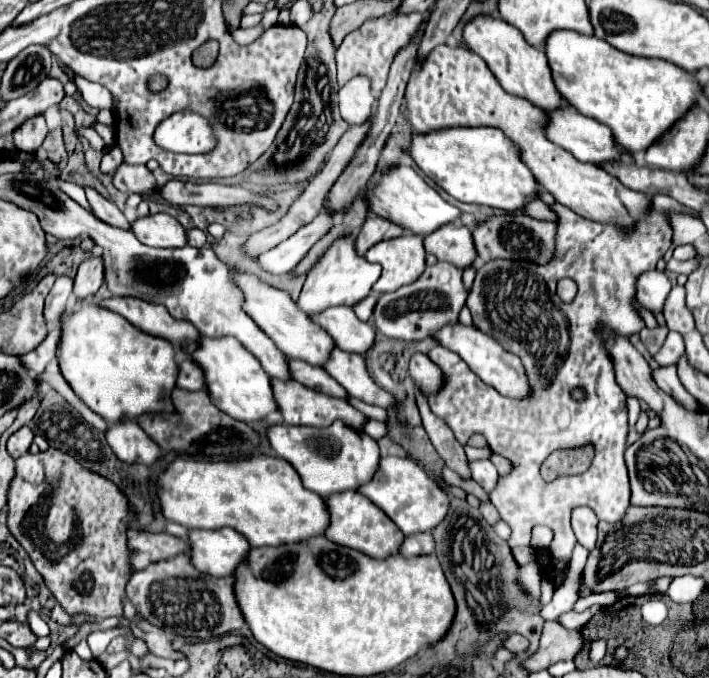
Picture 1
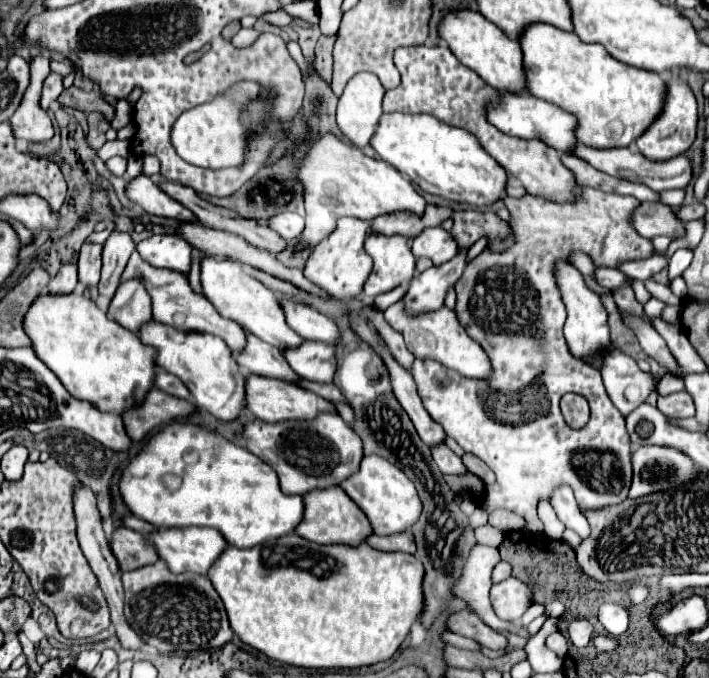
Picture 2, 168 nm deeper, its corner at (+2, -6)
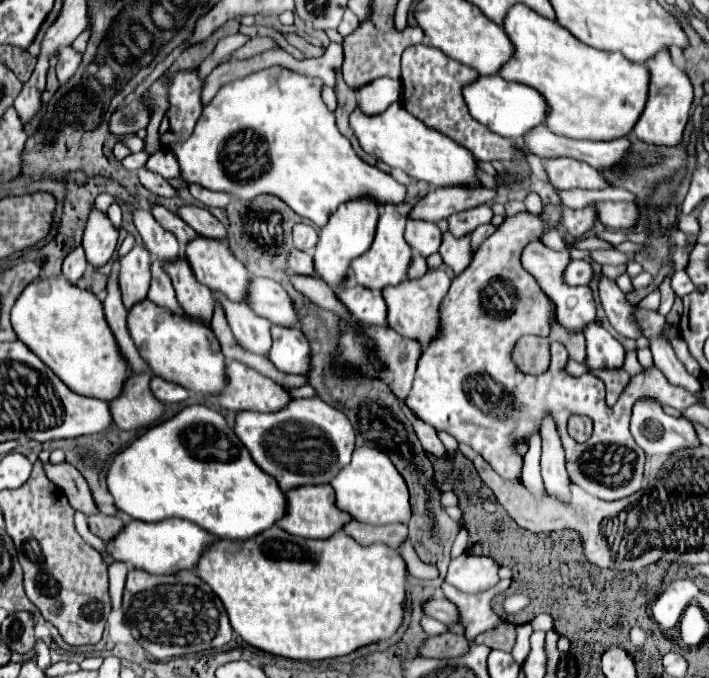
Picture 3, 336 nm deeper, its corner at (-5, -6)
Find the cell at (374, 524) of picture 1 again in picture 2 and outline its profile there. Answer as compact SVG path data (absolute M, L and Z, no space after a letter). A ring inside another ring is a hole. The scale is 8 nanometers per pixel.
M329 486L325 490L311 490L309 494L303 494L305 502L305 518L297 524L295 534L299 534L305 540L317 542L317 544L361 544L369 534L371 526L365 514L359 510L351 498L345 496L345 492L339 486Z

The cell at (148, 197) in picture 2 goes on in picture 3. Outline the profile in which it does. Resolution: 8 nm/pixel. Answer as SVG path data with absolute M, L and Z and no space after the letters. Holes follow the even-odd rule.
M180 206L178 212L176 212L186 224L190 224L198 234L202 236L208 236L208 238L218 238L218 240L224 240L226 238L226 230L224 226L204 208L198 208L198 206Z

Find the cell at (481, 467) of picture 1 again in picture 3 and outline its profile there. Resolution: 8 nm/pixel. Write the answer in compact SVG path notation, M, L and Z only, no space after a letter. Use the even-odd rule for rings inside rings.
M400 404L400 406L402 406L402 410L404 410L404 414L408 414L410 422L414 424L414 430L416 430L416 434L418 434L418 438L420 438L424 450L430 452L430 454L434 454L434 456L438 456L438 458L448 458L448 452L446 452L444 444L440 442L436 430L434 430L430 424L422 422L420 418L414 418L414 416L410 414L410 410L408 410L404 404Z

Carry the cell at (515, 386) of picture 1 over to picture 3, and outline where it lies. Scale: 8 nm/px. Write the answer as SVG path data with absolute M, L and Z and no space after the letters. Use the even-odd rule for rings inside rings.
M430 270L420 280L404 280L400 286L388 286L388 290L382 290L388 304L388 326L400 336L416 340L424 350L440 332L440 302L448 292L450 282L452 280L446 272Z

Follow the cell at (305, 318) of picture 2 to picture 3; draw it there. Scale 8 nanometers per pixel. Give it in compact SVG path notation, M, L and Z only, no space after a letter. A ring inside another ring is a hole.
M252 278L252 288L248 290L248 306L256 314L268 318L272 324L284 328L300 328L300 314L288 292L272 278Z

